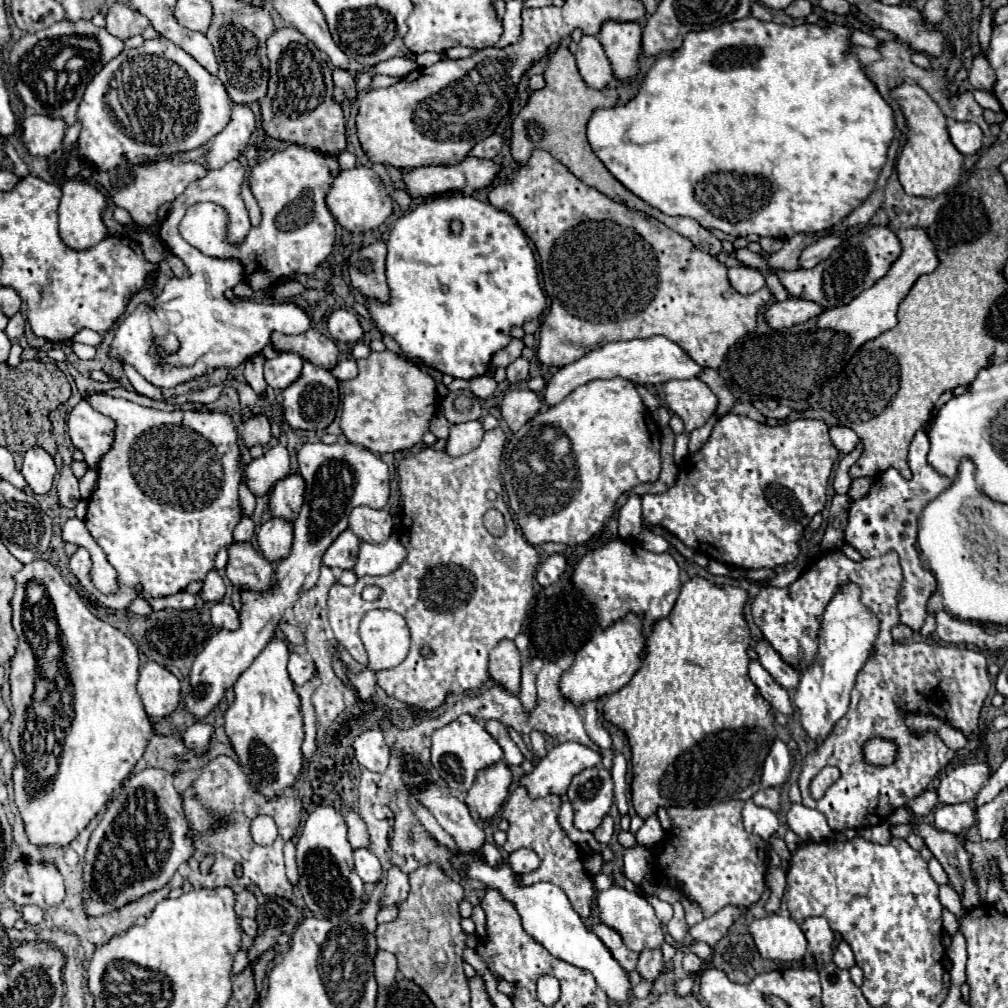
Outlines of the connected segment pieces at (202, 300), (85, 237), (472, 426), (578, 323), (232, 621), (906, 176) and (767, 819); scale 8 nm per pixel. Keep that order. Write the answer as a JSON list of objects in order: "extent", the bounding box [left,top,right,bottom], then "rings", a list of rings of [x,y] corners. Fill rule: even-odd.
[{"extent":[108,160,310,388],"rings":[[[240,160],[228,162],[220,170],[210,170],[204,178],[192,182],[174,202],[166,216],[166,220],[160,226],[160,240],[164,246],[176,254],[188,274],[184,278],[170,278],[164,286],[162,294],[156,296],[156,306],[140,304],[136,310],[122,320],[122,324],[116,328],[114,340],[110,344],[108,356],[130,364],[138,374],[142,374],[150,384],[158,388],[174,388],[178,384],[196,380],[216,368],[236,368],[250,360],[252,356],[260,354],[262,348],[270,342],[270,334],[276,330],[280,334],[302,334],[310,328],[310,318],[304,310],[300,310],[296,304],[260,304],[260,302],[248,302],[248,300],[228,300],[226,292],[230,292],[244,276],[242,276],[242,264],[236,260],[214,260],[204,256],[200,250],[190,246],[186,240],[178,234],[178,224],[184,218],[188,206],[198,202],[214,202],[228,210],[228,220],[232,222],[250,222],[248,212],[244,208],[244,202],[240,198],[240,184],[246,180],[246,170],[240,164]],[[180,298],[180,324],[172,324],[172,332],[178,340],[176,346],[164,348],[162,340],[154,336],[150,326],[150,312],[154,312],[158,318],[168,320],[170,310],[168,304],[172,300]]]},{"extent":[58,180,108,250],"rings":[[[68,180],[62,186],[62,200],[58,208],[58,224],[60,224],[60,238],[72,250],[88,250],[94,248],[100,240],[108,236],[108,228],[102,222],[102,210],[106,206],[104,194],[82,180]]]},{"extent":[446,420,484,456],"rings":[[[478,420],[450,426],[450,436],[446,440],[446,452],[450,456],[468,454],[470,450],[474,450],[480,444],[482,436],[484,436],[484,428]]]},{"extent":[488,148,770,368],"rings":[[[536,148],[526,164],[510,172],[508,184],[494,186],[488,202],[510,212],[540,254],[544,292],[550,296],[550,310],[540,328],[536,354],[542,366],[566,366],[586,352],[616,340],[668,336],[702,368],[718,368],[728,348],[756,328],[758,310],[770,300],[766,286],[752,296],[738,294],[728,282],[728,268],[716,256],[698,250],[688,238],[676,234],[660,220],[586,186],[542,148]]]},{"extent":[210,602,240,630],"rings":[[[218,602],[210,608],[210,614],[212,614],[212,624],[218,630],[236,630],[240,626],[240,616],[232,604]]]},{"extent":[890,82,964,198],"rings":[[[900,82],[890,92],[890,96],[900,106],[908,124],[906,144],[902,146],[900,156],[896,160],[896,172],[902,188],[912,196],[934,198],[944,190],[956,186],[962,176],[964,158],[950,142],[950,136],[946,130],[946,116],[940,112],[938,104],[918,84],[910,84],[910,82]]]},{"extent":[742,800,778,840],"rings":[[[752,800],[744,802],[742,818],[744,818],[746,832],[756,834],[762,840],[770,840],[774,836],[774,832],[778,830],[776,814],[772,810],[768,810],[768,808],[760,808],[760,806],[752,804]]]}]

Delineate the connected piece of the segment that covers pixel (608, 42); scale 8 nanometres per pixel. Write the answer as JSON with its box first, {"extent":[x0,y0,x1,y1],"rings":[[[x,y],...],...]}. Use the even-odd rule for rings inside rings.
{"extent":[598,20,642,78],"rings":[[[608,20],[598,32],[598,40],[618,78],[630,78],[638,70],[642,28],[636,22]]]}

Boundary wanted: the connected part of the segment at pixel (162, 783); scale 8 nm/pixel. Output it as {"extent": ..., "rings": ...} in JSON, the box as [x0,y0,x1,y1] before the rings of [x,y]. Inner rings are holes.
{"extent":[82,768,194,918],"rings":[[[146,768],[128,778],[122,792],[108,802],[84,852],[82,900],[86,914],[98,918],[164,888],[176,868],[194,854],[188,830],[190,822],[182,808],[182,796],[174,788],[170,772]]]}

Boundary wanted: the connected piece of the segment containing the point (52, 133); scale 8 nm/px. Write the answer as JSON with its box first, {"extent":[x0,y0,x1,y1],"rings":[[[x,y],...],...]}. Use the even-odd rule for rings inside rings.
{"extent":[22,114,64,156],"rings":[[[32,114],[22,122],[22,144],[30,156],[52,156],[64,138],[64,122]]]}

